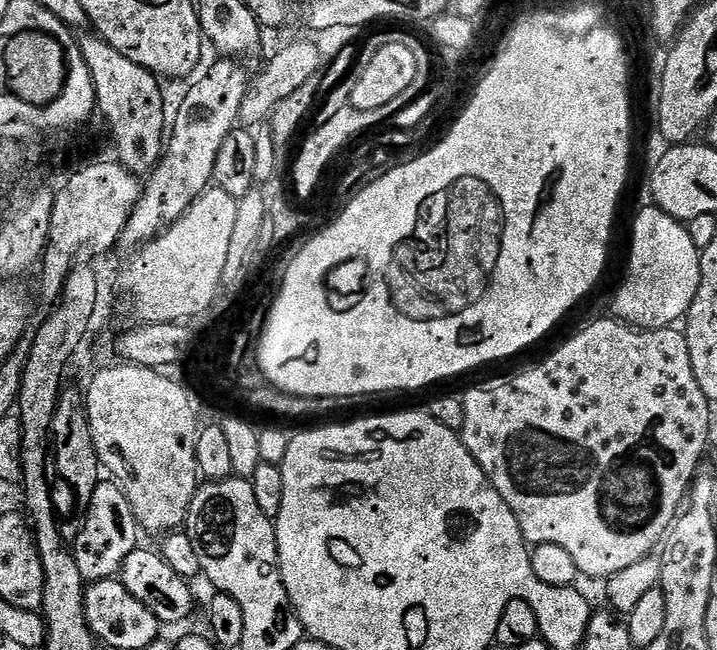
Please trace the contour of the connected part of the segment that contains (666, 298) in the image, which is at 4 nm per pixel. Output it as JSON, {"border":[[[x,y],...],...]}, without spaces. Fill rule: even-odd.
{"border":[[[649,206],[632,224],[628,277],[612,300],[615,319],[633,328],[670,328],[685,319],[698,294],[701,249],[690,242],[687,227],[660,208]]]}

